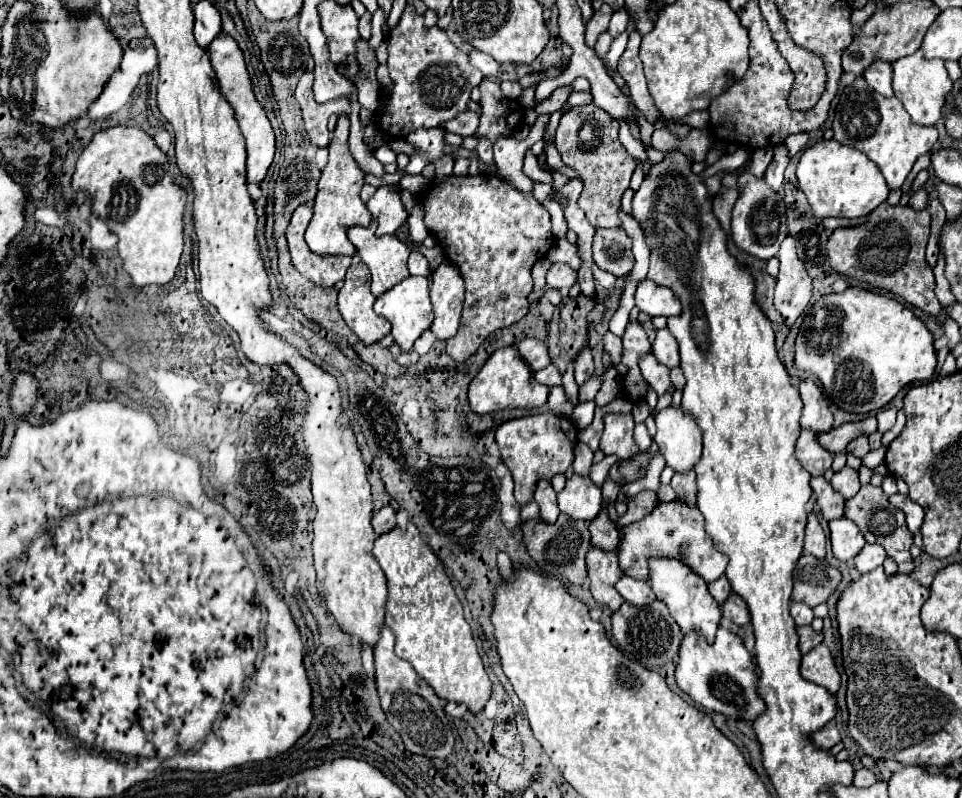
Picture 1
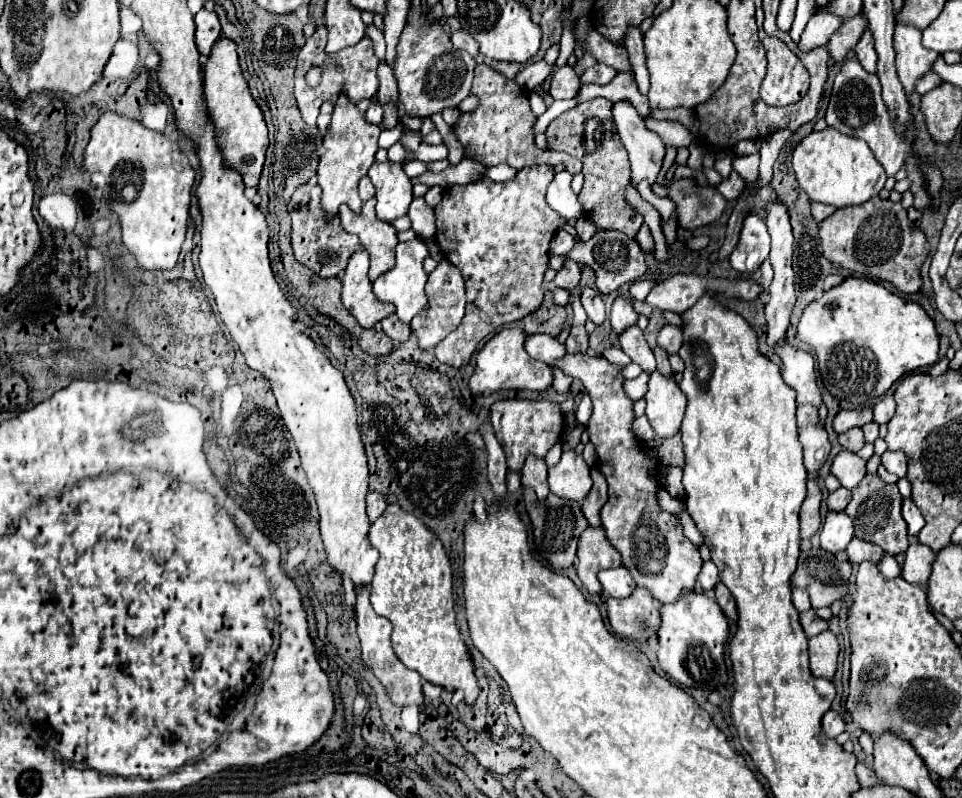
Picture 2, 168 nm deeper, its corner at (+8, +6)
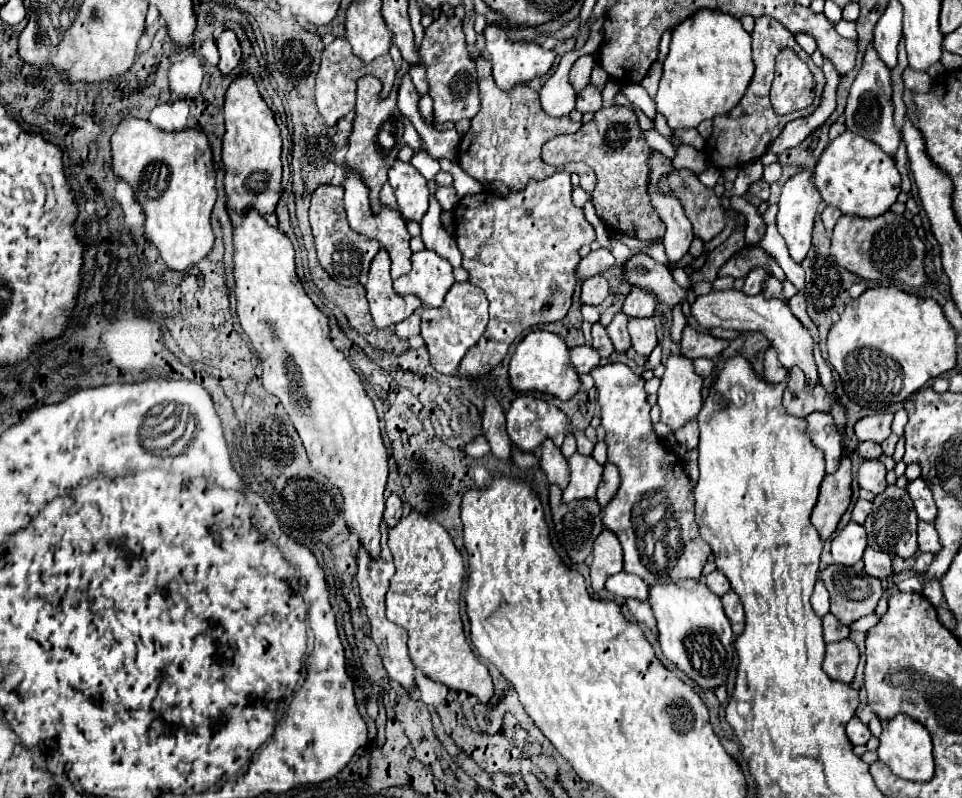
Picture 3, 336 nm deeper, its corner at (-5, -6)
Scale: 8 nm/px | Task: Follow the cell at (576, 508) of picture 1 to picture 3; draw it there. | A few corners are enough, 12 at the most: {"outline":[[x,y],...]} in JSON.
{"outline":[[578,452],[568,460],[564,502],[594,500],[604,468]]}

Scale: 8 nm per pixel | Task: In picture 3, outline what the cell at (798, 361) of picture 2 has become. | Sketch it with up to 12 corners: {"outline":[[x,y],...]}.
{"outline":[[712,290],[690,314],[706,330],[760,330],[812,394],[814,340],[782,298]]}

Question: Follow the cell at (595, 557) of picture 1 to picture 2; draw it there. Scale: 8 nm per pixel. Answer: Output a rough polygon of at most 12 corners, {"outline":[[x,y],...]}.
{"outline":[[603,528],[583,530],[575,570],[597,594],[597,572],[621,566]]}

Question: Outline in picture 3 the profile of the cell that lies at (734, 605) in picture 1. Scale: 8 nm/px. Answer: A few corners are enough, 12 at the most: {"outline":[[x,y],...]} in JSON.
{"outline":[[734,590],[722,596],[724,612],[734,626],[742,626],[746,616]]}

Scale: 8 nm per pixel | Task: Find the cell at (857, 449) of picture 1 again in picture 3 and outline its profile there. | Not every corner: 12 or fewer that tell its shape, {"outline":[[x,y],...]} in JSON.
{"outline":[[860,442],[858,454],[864,460],[880,458],[882,448],[874,442]]}

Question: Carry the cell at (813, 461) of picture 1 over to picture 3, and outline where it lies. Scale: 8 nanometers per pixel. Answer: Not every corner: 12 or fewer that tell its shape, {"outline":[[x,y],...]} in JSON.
{"outline":[[828,412],[806,420],[812,442],[824,452],[826,474],[842,458],[842,434]]}

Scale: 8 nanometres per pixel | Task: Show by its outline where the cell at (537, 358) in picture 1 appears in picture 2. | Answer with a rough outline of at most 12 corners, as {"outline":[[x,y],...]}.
{"outline":[[533,334],[527,352],[547,364],[565,356],[565,344],[549,334]]}

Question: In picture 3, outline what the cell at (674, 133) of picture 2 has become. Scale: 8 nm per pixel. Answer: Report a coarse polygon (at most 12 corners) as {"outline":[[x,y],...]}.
{"outline":[[638,83],[620,89],[651,120],[656,115],[653,98]]}

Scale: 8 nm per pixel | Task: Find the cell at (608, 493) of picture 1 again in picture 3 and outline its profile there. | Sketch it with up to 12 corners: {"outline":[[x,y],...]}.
{"outline":[[604,464],[596,502],[604,508],[620,488],[618,468]]}

